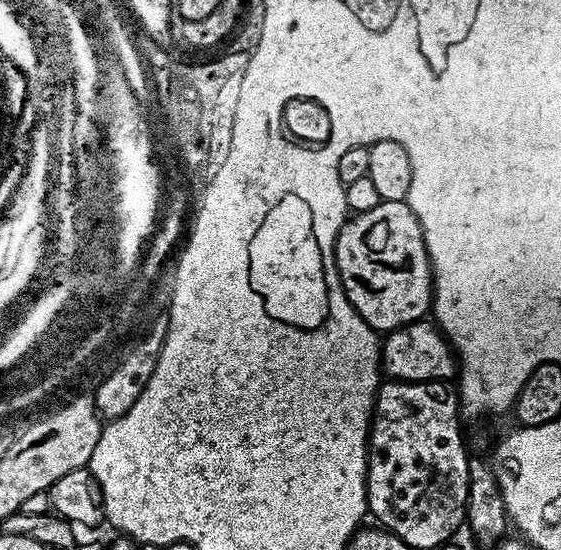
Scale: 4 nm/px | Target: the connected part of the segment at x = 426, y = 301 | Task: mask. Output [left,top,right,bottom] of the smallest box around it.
[335,201,433,332]

